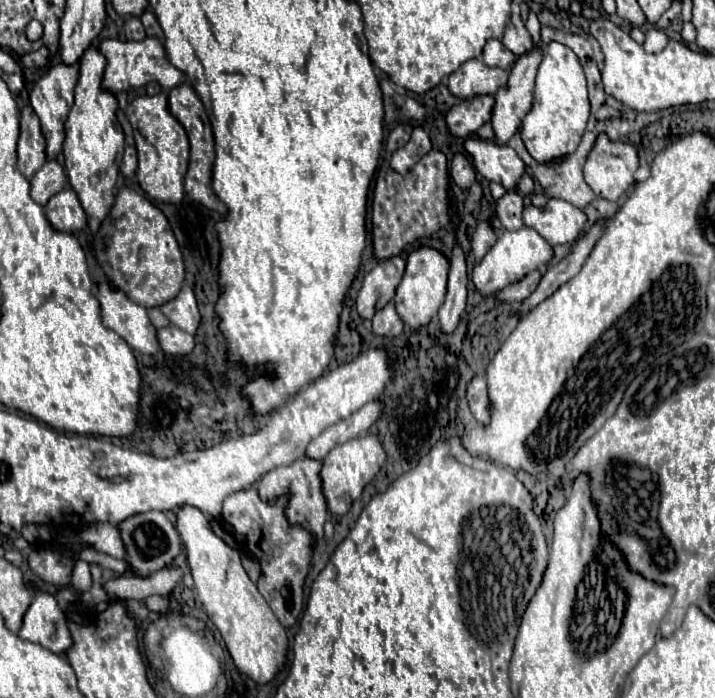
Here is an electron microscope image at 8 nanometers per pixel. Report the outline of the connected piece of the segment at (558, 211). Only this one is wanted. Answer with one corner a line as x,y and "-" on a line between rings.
548,200
546,206
526,206
524,208
524,224
534,228
548,244
572,244
582,226
586,222
586,214
564,200

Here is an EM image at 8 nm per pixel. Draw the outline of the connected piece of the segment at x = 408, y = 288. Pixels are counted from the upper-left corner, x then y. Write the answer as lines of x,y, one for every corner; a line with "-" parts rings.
418,248
408,256
406,272
402,276
402,282
396,288
394,304
396,304
398,316
404,320
406,326
410,326
410,330
418,330
426,326
432,320
432,316
438,314
438,308
444,302
446,276
448,276
448,258
438,250

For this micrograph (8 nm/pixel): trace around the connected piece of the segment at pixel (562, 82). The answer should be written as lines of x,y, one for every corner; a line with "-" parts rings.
558,42
548,44
536,76
532,110
524,116
520,126
520,136
528,154
540,164
548,164
552,160
560,160
568,156
578,148
580,138
586,130
588,116
590,116
590,106
588,106
586,76
582,72
576,54
564,44

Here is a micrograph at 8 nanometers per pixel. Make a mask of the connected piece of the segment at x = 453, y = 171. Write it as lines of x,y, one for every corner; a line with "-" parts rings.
456,154
454,156
452,166
450,166
450,178
462,190
466,190
466,188
470,188
474,184
476,172
474,172
472,164
468,162
468,158
464,154

